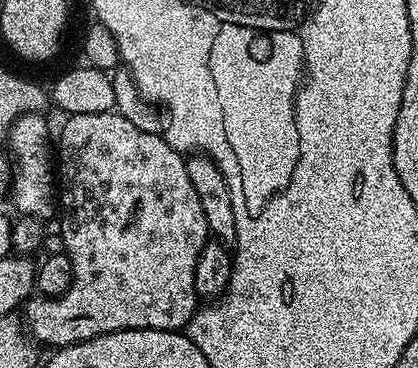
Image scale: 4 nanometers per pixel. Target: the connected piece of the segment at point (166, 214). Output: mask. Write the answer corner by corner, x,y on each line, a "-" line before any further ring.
117,112
69,115
58,142
56,138
60,198
62,194
61,249
70,260
74,278
58,297
34,296
25,303
25,329
43,347
71,346
121,330
181,331
200,306
194,290
196,260
211,233
188,178
187,159
172,149
161,133
149,134

